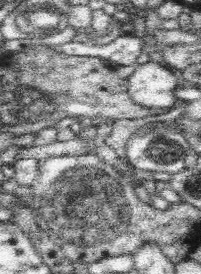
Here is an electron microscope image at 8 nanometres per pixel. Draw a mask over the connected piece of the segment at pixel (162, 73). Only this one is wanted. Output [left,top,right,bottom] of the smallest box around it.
[127,60,177,112]

